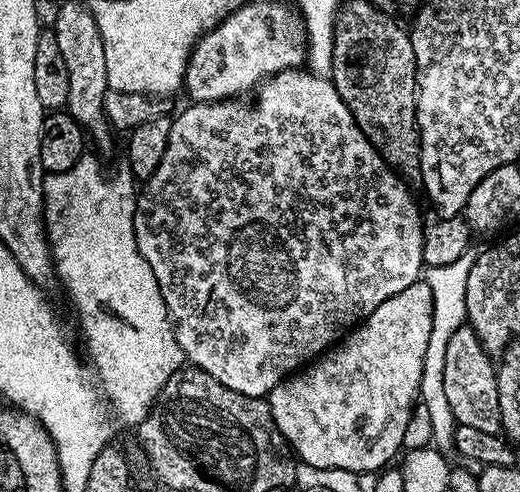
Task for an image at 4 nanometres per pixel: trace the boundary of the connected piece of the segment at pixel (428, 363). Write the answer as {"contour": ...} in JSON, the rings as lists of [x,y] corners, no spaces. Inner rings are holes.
{"contour":[[[472,249],[464,250],[451,264],[431,266],[424,271],[423,281],[431,288],[433,297],[433,319],[431,320],[431,340],[427,340],[427,356],[423,356],[423,376],[419,402],[426,406],[431,416],[432,445],[442,452],[453,450],[453,433],[459,422],[453,418],[450,401],[443,392],[443,364],[446,363],[447,344],[458,326],[466,321],[465,293],[467,292],[467,272],[475,257]]]}

